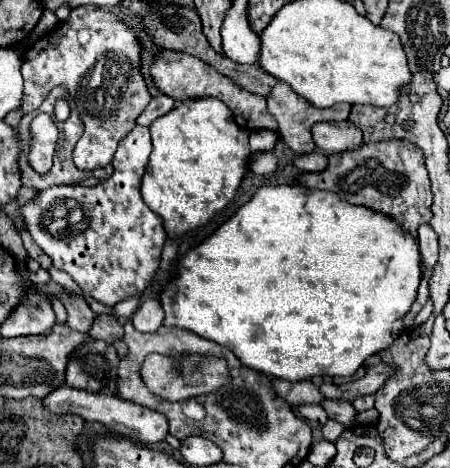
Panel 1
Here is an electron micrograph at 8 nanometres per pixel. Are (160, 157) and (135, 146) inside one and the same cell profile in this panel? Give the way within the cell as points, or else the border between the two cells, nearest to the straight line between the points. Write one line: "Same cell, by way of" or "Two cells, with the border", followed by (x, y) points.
Two cells, with the border (149, 127), (152, 152), (149, 156), (147, 169), (142, 177), (140, 191), (145, 204), (163, 219), (168, 236)

